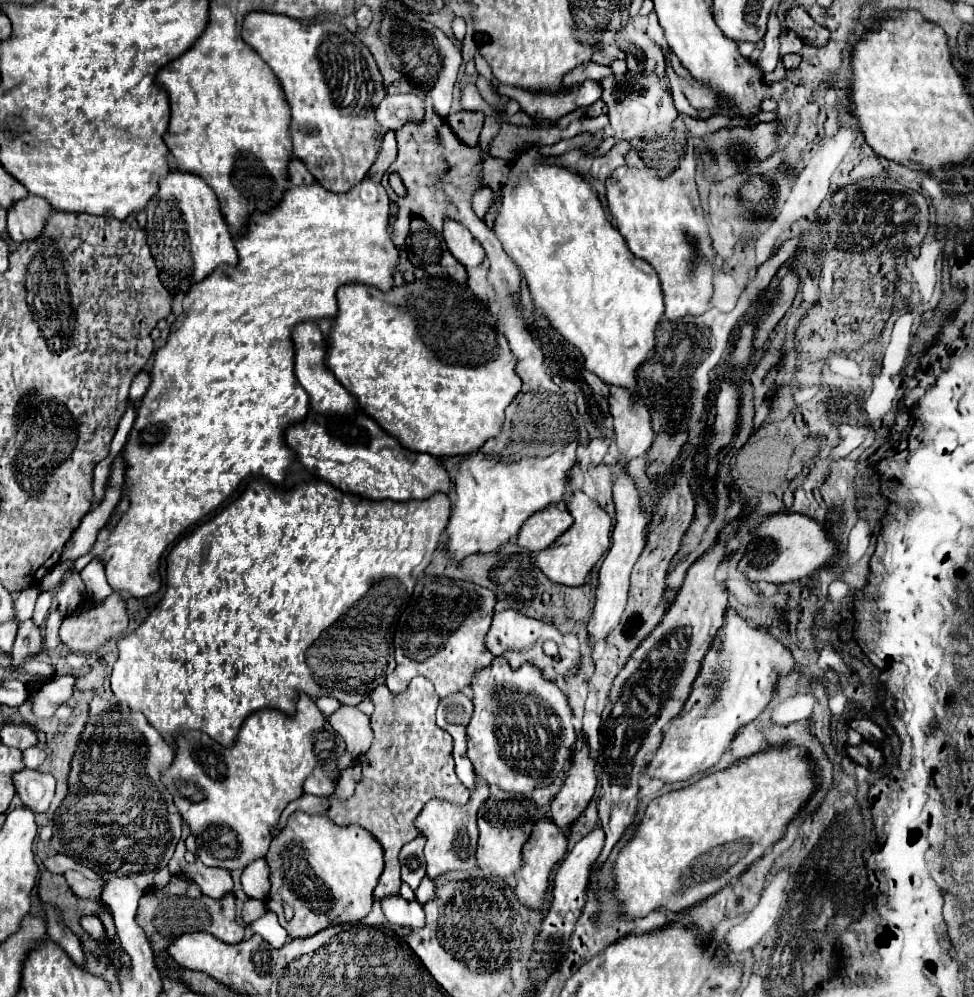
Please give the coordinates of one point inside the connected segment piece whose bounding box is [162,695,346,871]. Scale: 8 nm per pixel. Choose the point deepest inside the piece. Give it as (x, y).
(245, 789)

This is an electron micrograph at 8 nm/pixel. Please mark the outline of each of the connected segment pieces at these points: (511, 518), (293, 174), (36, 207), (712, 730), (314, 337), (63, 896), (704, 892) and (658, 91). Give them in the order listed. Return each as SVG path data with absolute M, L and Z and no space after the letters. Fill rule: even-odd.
M392 163L388 171L396 171L406 187L406 195L400 197L396 195L390 187L388 197L390 201L394 201L398 205L398 217L392 225L392 233L394 233L394 244L400 247L400 255L402 255L402 245L406 237L408 237L408 217L412 213L420 215L422 219L426 219L436 231L442 231L444 219L452 219L462 223L486 249L486 259L490 263L490 273L488 273L488 283L494 289L494 301L500 307L500 319L504 325L504 335L510 343L512 353L518 357L518 365L516 371L522 377L524 385L520 395L514 399L514 403L506 409L506 421L502 427L502 433L496 439L490 439L480 451L468 455L462 465L460 471L454 479L454 491L456 491L456 503L454 503L454 511L450 517L450 523L446 527L448 533L448 549L454 555L456 561L464 559L466 555L472 553L490 553L496 551L502 543L508 543L510 539L518 537L520 527L528 521L528 517L532 517L536 511L542 511L544 507L552 505L552 503L560 503L564 497L564 481L568 479L568 473L572 471L572 467L576 465L576 449L580 445L578 439L578 429L572 423L572 415L570 409L564 401L564 393L560 389L554 387L552 377L546 373L546 361L544 361L544 353L540 351L540 347L534 343L534 335L532 331L528 331L528 325L524 321L524 313L518 307L520 303L520 269L514 265L514 261L506 255L506 251L502 249L502 243L496 239L494 231L486 227L486 223L482 219L476 217L474 209L472 209L472 199L468 199L468 191L460 191L460 187L472 187L472 183L476 183L476 191L482 189L480 179L476 179L476 175L472 175L474 179L464 179L464 171L444 171L444 167L440 167L440 175L404 175L404 171L412 171L412 167L408 167L408 163ZM446 185L452 185L454 191L450 191L446 195ZM560 413L566 413L564 419L560 419Z
M292 159L290 163L290 181L292 185L312 185L316 183L316 179L312 179L312 173L304 167L304 163L300 163L300 159Z
M30 195L26 199L16 201L8 209L8 235L14 241L30 241L36 239L44 227L46 219L54 209L46 203L46 199Z
M728 609L724 625L704 655L690 697L680 715L664 729L662 745L650 757L646 775L662 779L664 783L674 783L716 765L736 733L768 707L778 679L788 677L794 667L796 661L782 641L778 641L766 627L754 625L752 619Z
M300 323L300 325L296 325L296 329L292 333L292 339L296 343L296 379L308 391L312 409L320 411L320 413L326 413L326 415L344 415L344 413L358 411L356 399L340 385L340 381L336 381L336 377L332 377L332 371L326 363L328 343L326 343L318 323Z
M44 871L40 875L40 883L38 883L38 897L56 907L64 919L64 923L68 927L72 927L72 931L80 937L82 941L82 947L84 951L94 951L96 955L104 955L102 951L102 945L96 943L94 939L90 939L84 929L80 927L78 919L80 915L90 915L90 913L98 913L102 919L104 919L104 925L106 925L106 931L108 931L108 937L114 937L116 931L114 931L114 921L112 921L112 915L108 911L100 911L100 903L94 903L94 901L86 901L86 899L78 899L72 889L68 887L64 875L54 875L50 871Z
M770 747L736 761L728 769L704 775L684 789L656 797L648 805L636 835L626 843L616 859L614 881L616 899L622 901L622 913L628 919L636 919L646 917L654 909L664 907L666 911L682 911L704 901L708 895L740 877L756 859L772 849L772 845L784 837L786 827L798 817L814 791L816 783L812 763L804 759L798 747Z
M626 73L622 77L612 75L608 79L602 79L602 89L602 99L608 105L608 117L614 131L614 139L642 139L644 131L654 129L654 125L670 125L678 117L672 95L666 93L666 87L662 87L652 77L632 73Z

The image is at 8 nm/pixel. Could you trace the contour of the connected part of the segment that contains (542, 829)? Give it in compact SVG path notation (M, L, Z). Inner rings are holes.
M540 815L538 823L534 825L534 831L528 839L528 843L524 845L524 867L518 871L518 887L516 887L516 895L518 899L532 911L542 911L542 901L546 899L546 891L550 885L550 873L554 869L556 863L560 863L560 859L564 859L566 855L566 837L564 833L550 821L548 815Z

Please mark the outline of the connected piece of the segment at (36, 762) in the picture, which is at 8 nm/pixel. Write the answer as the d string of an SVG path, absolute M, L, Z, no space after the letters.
M38 745L28 747L24 751L24 763L26 763L28 769L38 769L46 759L48 759L48 753L42 747L38 747Z

